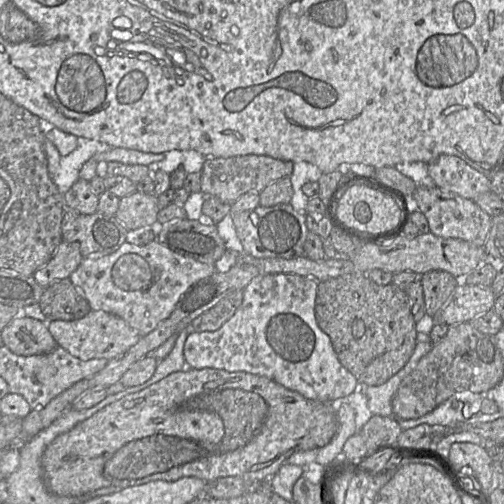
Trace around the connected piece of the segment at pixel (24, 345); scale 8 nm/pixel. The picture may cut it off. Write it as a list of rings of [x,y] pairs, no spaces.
[[[15,317],[1,335],[4,346],[20,356],[46,354],[58,346],[47,324],[28,317]]]

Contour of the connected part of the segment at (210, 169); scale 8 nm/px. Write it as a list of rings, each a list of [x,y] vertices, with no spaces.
[[[241,155],[228,158],[206,159],[201,174],[201,192],[226,203],[233,203],[249,191],[262,191],[273,181],[289,177],[294,163],[266,155]]]

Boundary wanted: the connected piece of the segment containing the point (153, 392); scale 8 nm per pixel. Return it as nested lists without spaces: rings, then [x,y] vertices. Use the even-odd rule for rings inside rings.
[[[192,369],[174,372],[139,392],[129,394],[106,406],[89,419],[77,424],[70,431],[58,436],[44,451],[42,468],[44,481],[52,493],[59,496],[77,497],[101,488],[114,487],[117,491],[152,481],[173,482],[184,477],[195,477],[212,481],[224,477],[239,477],[244,480],[268,480],[287,459],[296,453],[327,445],[338,430],[338,419],[331,403],[319,402],[303,397],[266,377],[245,372],[227,372],[218,369]]]

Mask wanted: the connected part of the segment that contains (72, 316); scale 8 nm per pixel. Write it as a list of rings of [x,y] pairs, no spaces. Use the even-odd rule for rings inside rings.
[[[69,278],[45,287],[38,304],[48,321],[75,321],[92,310],[86,297]]]

